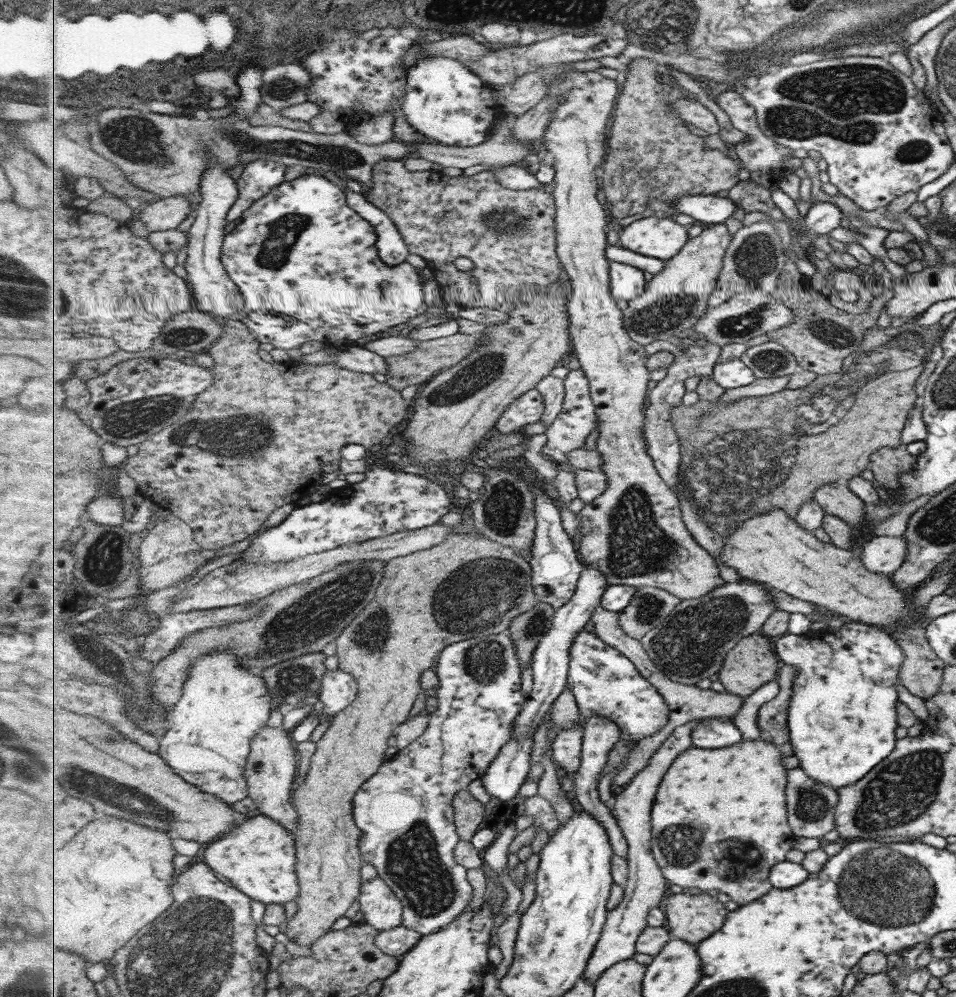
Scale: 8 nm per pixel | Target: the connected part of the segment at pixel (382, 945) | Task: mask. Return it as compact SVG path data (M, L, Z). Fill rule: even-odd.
M402 924L393 930L379 931L379 936L375 938L375 944L385 954L401 958L407 952L411 952L423 937L424 935L420 932Z

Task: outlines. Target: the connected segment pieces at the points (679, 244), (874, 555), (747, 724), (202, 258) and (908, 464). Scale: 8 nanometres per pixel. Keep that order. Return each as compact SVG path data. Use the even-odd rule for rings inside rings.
M656 214L623 228L619 243L639 254L670 261L690 240L687 230L687 226Z
M873 536L860 550L863 566L874 573L889 575L901 566L906 555L903 536Z
M777 680L767 682L765 686L757 688L751 696L744 697L745 704L741 706L741 710L732 718L732 723L741 730L744 740L755 740L760 736L758 725L758 711L763 703L775 698L779 692L779 684Z
M216 158L216 160L212 162L212 166L210 166L208 171L204 174L201 186L202 197L204 199L200 202L197 210L196 221L189 230L190 235L188 236L188 251L185 262L188 275L185 279L189 283L190 289L193 290L193 295L196 299L195 309L211 313L219 319L243 321L248 315L248 310L246 309L246 302L243 298L242 290L239 290L234 279L230 277L222 261L222 248L226 238L225 226L227 226L227 220L225 220L225 218L227 218L227 212L231 210L231 206L233 206L233 204L237 202L237 198L239 198L239 188L237 188L235 180L231 178L229 173L228 168L222 166Z
M903 446L895 448L883 447L871 454L868 470L873 473L873 479L877 482L877 484L885 489L891 488L896 490L900 486L900 483L897 482L899 475L909 473L909 471L911 471L911 467L915 465L915 459L916 457L909 454Z

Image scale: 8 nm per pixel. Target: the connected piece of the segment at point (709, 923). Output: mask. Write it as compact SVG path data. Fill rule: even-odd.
M705 892L670 894L666 898L668 930L675 938L695 946L721 930L727 912L725 903Z

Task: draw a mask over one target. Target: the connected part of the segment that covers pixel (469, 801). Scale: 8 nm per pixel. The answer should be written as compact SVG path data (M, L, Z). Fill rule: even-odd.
M467 789L455 795L455 824L462 841L471 842L475 834L479 832L482 823L486 821L486 808L485 803L475 800Z

